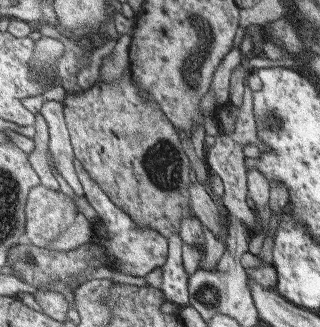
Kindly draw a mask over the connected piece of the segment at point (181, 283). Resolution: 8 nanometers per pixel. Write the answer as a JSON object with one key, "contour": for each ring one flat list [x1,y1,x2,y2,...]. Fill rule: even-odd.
{"contour":[[178,234,170,238,172,252,168,263,163,266,163,282,161,290,167,300,182,307,189,304,189,271,184,261,184,242]]}

